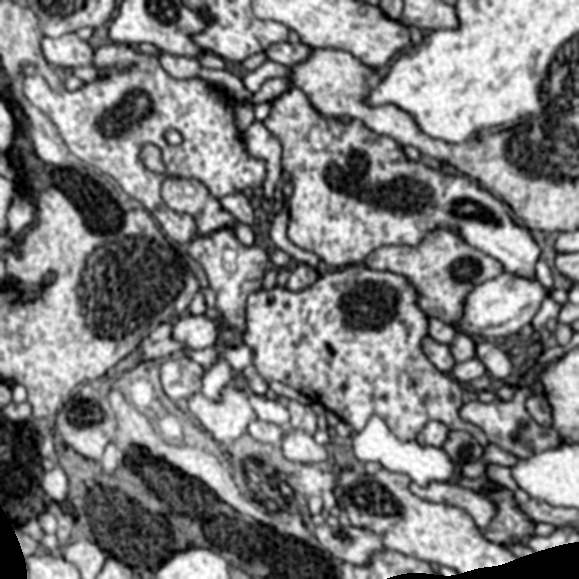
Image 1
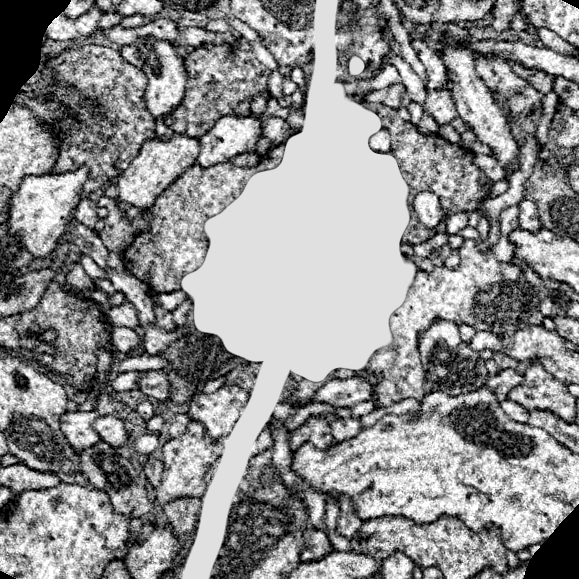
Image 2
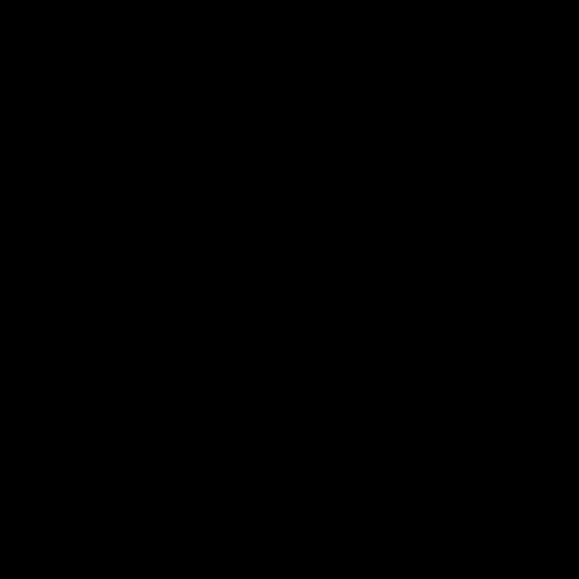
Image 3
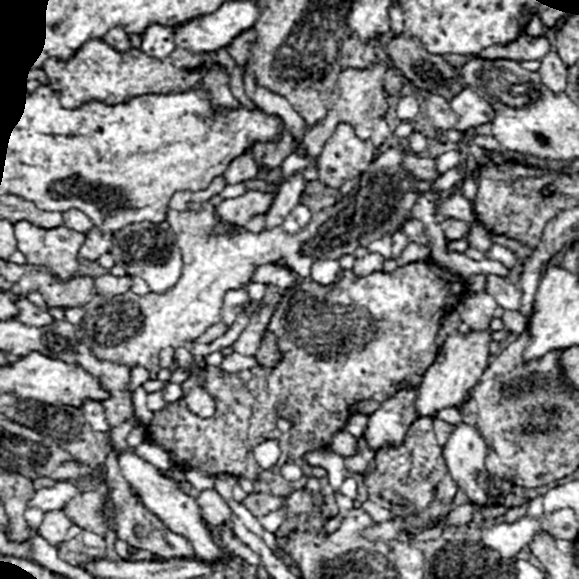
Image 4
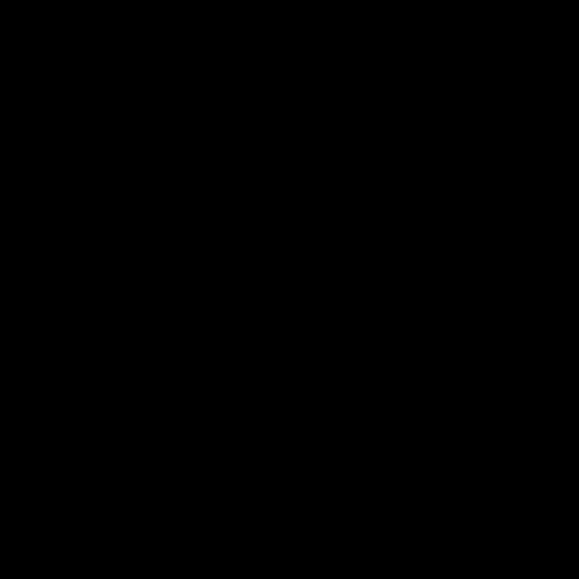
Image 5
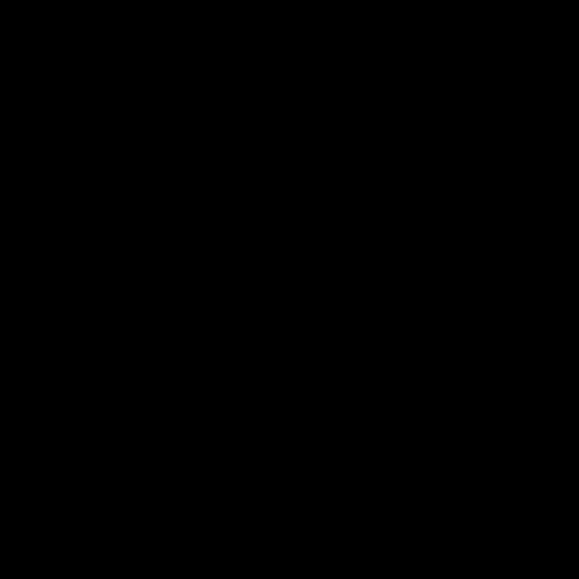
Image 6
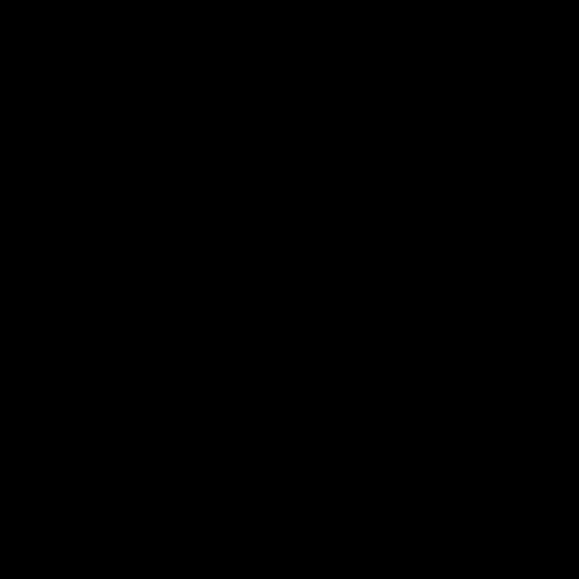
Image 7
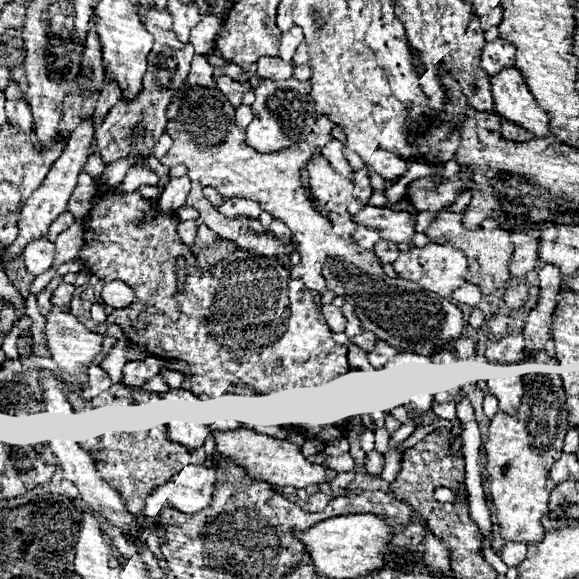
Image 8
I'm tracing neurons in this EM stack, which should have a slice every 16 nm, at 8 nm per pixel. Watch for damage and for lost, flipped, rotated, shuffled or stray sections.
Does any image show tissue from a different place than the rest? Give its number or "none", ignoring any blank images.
1

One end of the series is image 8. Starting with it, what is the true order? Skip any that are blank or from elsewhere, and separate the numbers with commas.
8, 4, 2

